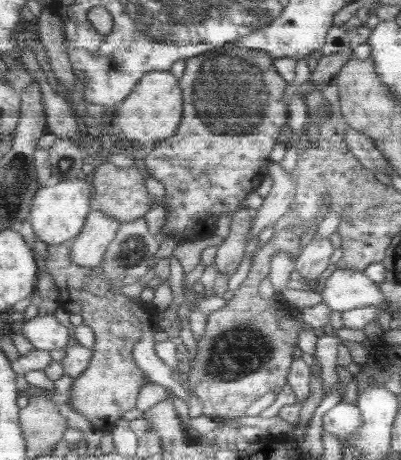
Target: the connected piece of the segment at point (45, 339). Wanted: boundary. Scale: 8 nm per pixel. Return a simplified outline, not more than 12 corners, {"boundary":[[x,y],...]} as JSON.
{"boundary":[[53,314],[25,320],[22,334],[34,349],[66,348],[69,328]]}

